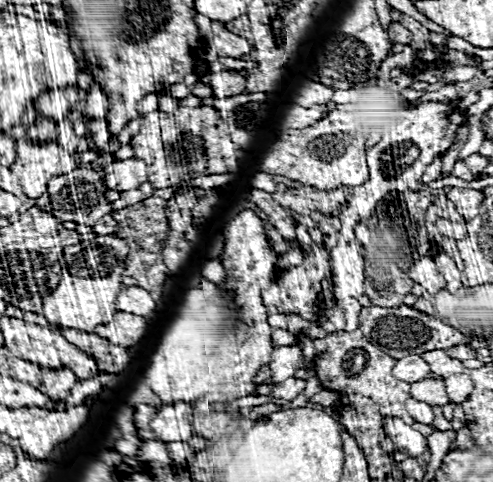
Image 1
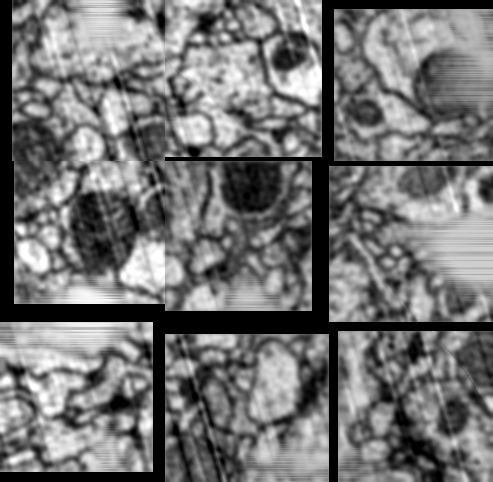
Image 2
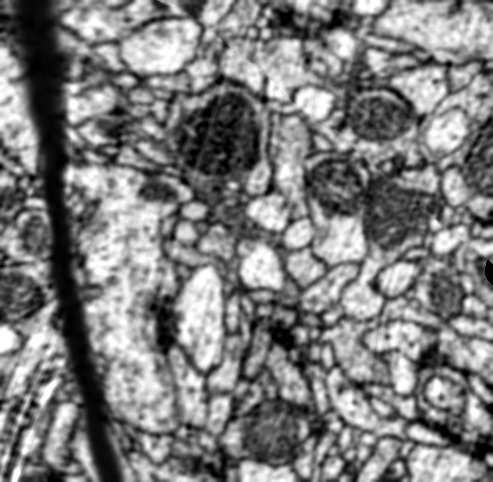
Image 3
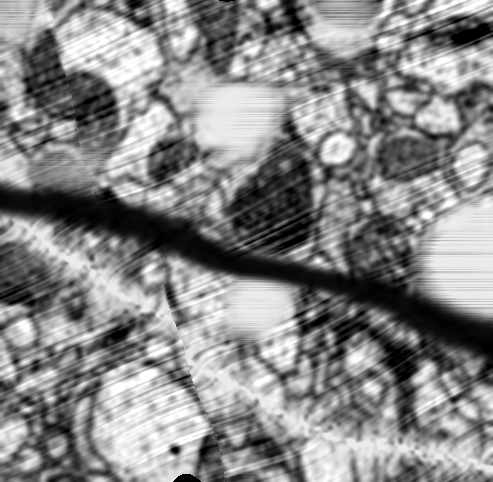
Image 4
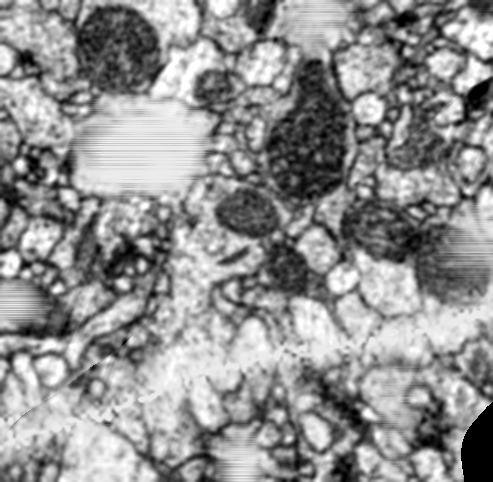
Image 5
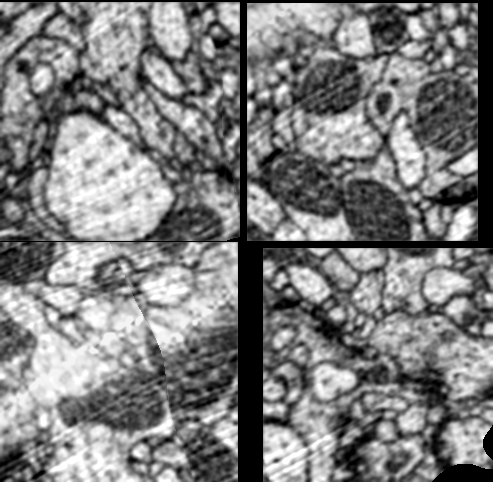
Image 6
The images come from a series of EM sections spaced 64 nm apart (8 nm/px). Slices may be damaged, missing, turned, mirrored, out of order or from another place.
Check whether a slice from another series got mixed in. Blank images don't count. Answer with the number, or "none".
none

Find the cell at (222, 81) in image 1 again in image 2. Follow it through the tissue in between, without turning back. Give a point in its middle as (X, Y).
(259, 24)

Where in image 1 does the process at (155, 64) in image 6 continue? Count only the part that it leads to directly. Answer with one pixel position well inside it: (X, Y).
(174, 427)

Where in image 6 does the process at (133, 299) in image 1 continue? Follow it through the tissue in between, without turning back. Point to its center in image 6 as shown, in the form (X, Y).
(289, 236)

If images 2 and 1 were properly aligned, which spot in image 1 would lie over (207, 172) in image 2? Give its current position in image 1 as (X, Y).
(159, 210)

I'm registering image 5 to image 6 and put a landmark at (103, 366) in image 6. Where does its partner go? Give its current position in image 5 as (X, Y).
(227, 178)

